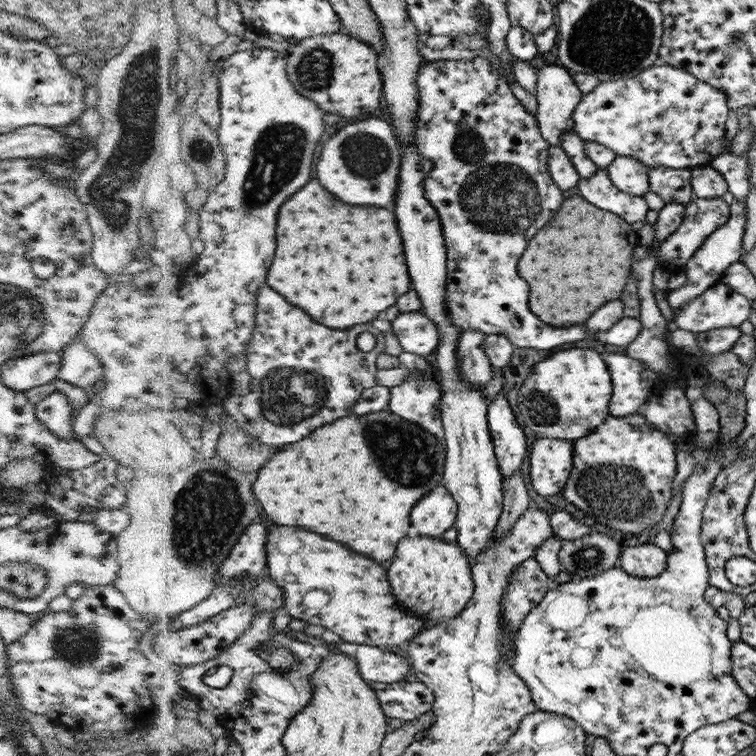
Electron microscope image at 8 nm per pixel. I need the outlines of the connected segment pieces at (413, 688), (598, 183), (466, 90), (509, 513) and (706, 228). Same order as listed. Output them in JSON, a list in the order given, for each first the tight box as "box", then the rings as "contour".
[{"box":[366,679,435,723],"contour":[[[367,679],[366,682],[376,690],[389,719],[402,719],[406,723],[414,722],[422,714],[432,711],[434,706],[435,696],[432,690],[421,682],[404,680],[386,684]]]},{"box":[578,168,651,224],"contour":[[[598,168],[591,177],[583,178],[578,184],[578,194],[594,206],[619,215],[628,224],[645,222],[646,213],[651,210],[643,196],[620,190],[607,169]]]},{"box":[415,60,601,350],"contour":[[[435,60],[435,61],[424,61],[423,65],[419,66],[419,76],[418,76],[418,89],[419,89],[419,101],[418,108],[415,114],[415,145],[417,146],[417,150],[424,157],[432,162],[432,168],[430,174],[427,176],[424,181],[423,187],[426,190],[426,197],[428,202],[431,202],[431,205],[434,206],[439,213],[439,218],[443,222],[443,236],[444,239],[447,240],[447,248],[448,248],[448,264],[447,264],[447,280],[448,280],[448,292],[446,292],[447,300],[445,304],[447,306],[447,316],[449,316],[449,320],[453,323],[456,328],[459,328],[460,331],[465,330],[477,330],[478,332],[483,332],[486,335],[490,334],[503,334],[510,339],[510,342],[515,346],[515,348],[536,348],[536,350],[550,350],[550,348],[556,348],[556,346],[560,346],[560,344],[566,344],[566,342],[578,342],[578,340],[586,340],[586,338],[594,338],[600,339],[601,335],[598,332],[588,332],[586,334],[586,330],[584,330],[584,326],[582,324],[576,324],[576,326],[570,326],[568,330],[566,328],[554,328],[554,326],[548,326],[548,324],[544,324],[540,318],[536,318],[532,312],[530,312],[530,308],[528,308],[528,284],[526,284],[526,280],[522,280],[520,276],[518,276],[518,272],[516,272],[516,266],[518,266],[518,262],[520,261],[520,256],[524,254],[524,250],[526,250],[526,244],[528,244],[528,240],[542,228],[542,226],[546,226],[546,222],[548,222],[548,216],[552,218],[552,214],[560,208],[560,204],[563,204],[564,194],[562,193],[562,189],[552,180],[550,176],[547,160],[549,155],[549,146],[547,139],[540,134],[538,127],[538,119],[534,118],[532,114],[528,114],[526,110],[524,110],[524,106],[514,98],[514,94],[510,92],[510,86],[504,82],[504,80],[498,80],[498,74],[494,72],[494,68],[490,66],[490,64],[472,64],[472,61],[483,61],[483,60]]]},{"box":[494,474,532,538],"contour":[[[521,474],[503,479],[503,509],[494,533],[495,538],[501,538],[512,530],[520,515],[524,514],[526,509],[532,505],[529,496],[528,488],[526,488]]]},{"box":[656,196,730,268],"contour":[[[696,196],[685,205],[685,213],[683,222],[680,227],[664,242],[658,244],[656,250],[656,258],[658,262],[666,263],[667,265],[673,264],[685,268],[688,261],[690,261],[695,254],[702,248],[704,242],[711,237],[713,233],[718,231],[722,225],[726,225],[729,220],[730,211],[728,210],[728,202],[722,197],[720,198],[698,198]]]}]

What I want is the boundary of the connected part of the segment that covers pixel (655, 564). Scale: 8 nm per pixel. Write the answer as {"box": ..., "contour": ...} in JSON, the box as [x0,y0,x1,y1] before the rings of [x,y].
{"box":[618,542,667,578],"contour":[[[641,542],[622,549],[618,566],[638,578],[654,578],[667,568],[667,552],[655,544]]]}

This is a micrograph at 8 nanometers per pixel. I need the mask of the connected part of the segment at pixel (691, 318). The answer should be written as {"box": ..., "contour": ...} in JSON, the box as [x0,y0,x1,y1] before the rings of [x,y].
{"box":[672,282,751,333],"contour":[[[716,282],[710,286],[700,297],[694,298],[686,305],[674,311],[675,317],[672,323],[673,327],[692,333],[703,333],[709,330],[728,328],[733,326],[739,327],[742,322],[749,320],[751,316],[751,304],[744,295],[738,291],[732,290],[732,287]]]}

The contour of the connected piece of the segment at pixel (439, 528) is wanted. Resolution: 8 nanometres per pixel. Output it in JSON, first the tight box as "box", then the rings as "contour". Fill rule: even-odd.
{"box":[412,486,456,538],"contour":[[[445,486],[432,489],[428,498],[412,510],[412,532],[418,536],[440,538],[456,516],[456,500]]]}

